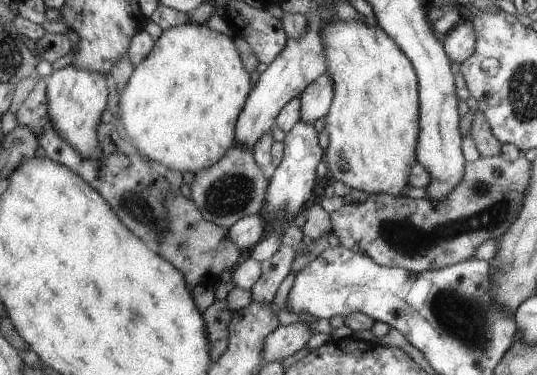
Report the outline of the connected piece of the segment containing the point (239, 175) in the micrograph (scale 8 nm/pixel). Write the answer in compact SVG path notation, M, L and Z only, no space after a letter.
M233 144L217 164L195 173L190 185L191 199L199 206L207 221L229 229L241 218L262 214L270 179L268 172L257 165L253 151L245 145Z

